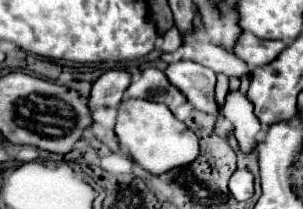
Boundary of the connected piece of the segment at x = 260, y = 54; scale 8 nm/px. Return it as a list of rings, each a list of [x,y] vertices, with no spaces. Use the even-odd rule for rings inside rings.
[[[242,34],[234,46],[234,52],[254,70],[276,60],[284,48],[286,44],[282,40],[262,40],[254,38],[254,34]]]

